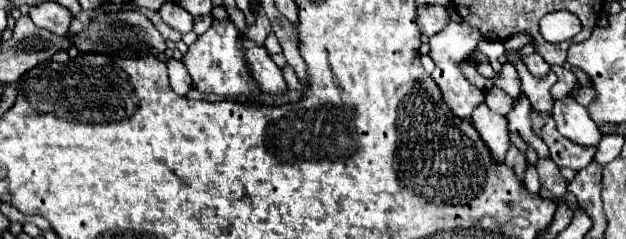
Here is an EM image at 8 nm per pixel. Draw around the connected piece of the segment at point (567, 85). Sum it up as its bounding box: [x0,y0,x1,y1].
[550,66,578,100]

